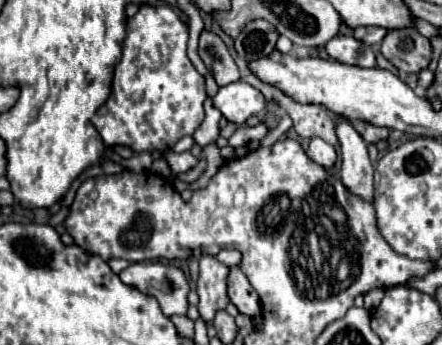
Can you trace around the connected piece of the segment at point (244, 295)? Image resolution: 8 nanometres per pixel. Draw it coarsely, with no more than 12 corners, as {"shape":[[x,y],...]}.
{"shape":[[239,266],[229,268],[229,300],[239,312],[261,314],[257,292]]}

